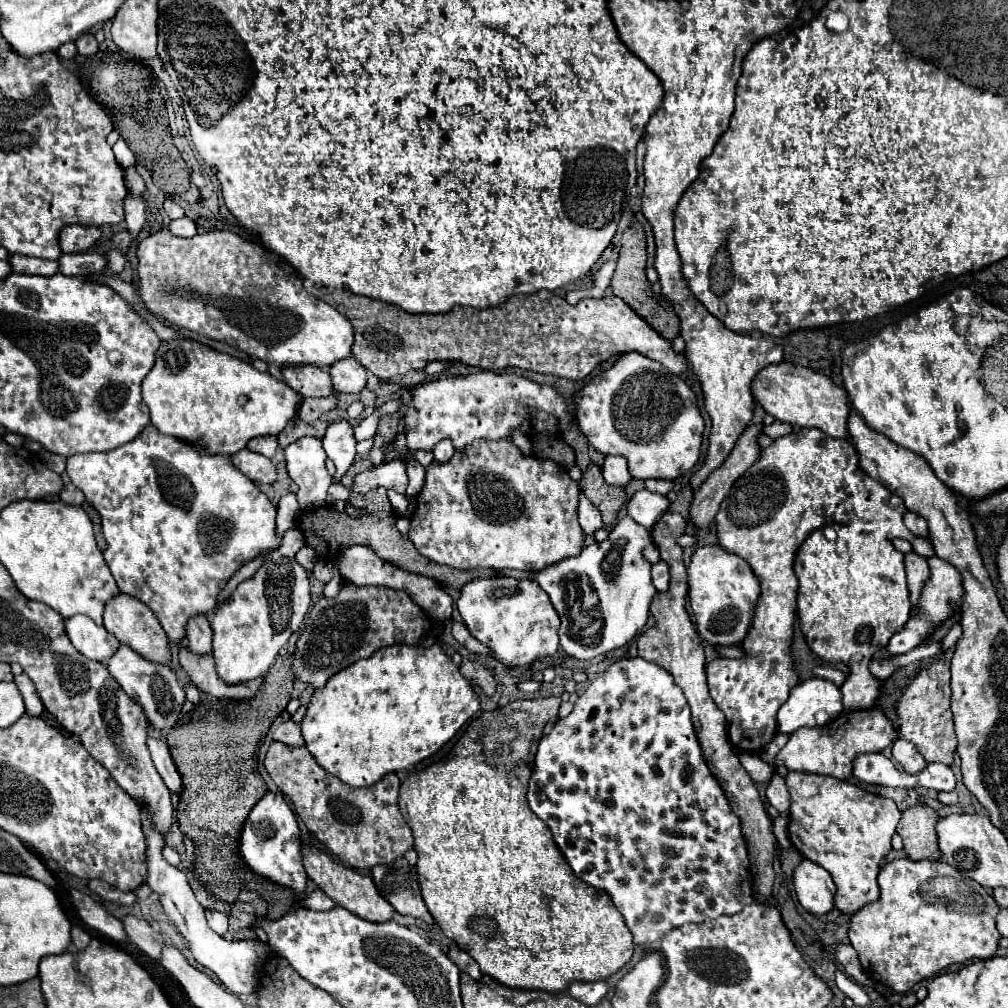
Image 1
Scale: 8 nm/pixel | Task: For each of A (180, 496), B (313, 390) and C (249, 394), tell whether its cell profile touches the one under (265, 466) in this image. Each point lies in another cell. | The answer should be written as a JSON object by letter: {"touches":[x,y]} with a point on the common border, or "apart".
{"A":{"touches":[242,472]},"B":"apart","C":{"touches":[237,451]}}

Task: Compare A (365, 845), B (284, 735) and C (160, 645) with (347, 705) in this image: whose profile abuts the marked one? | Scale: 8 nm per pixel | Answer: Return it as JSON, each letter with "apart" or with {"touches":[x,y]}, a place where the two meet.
{"A":{"touches":[339,778]},"B":{"touches":[301,735]},"C":"apart"}

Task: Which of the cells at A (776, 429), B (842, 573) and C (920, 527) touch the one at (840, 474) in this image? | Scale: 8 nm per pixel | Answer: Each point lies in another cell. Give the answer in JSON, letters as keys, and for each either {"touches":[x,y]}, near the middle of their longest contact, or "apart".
{"A":{"touches":[783,436]},"B":{"touches":[795,571]},"C":{"touches":[909,529]}}

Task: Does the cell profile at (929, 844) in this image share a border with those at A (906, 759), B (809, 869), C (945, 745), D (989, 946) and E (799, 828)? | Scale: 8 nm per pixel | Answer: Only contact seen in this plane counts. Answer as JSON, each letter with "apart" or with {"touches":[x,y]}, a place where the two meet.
{"A":"apart","B":"apart","C":"apart","D":{"touches":[923,859]},"E":{"touches":[898,822]}}

